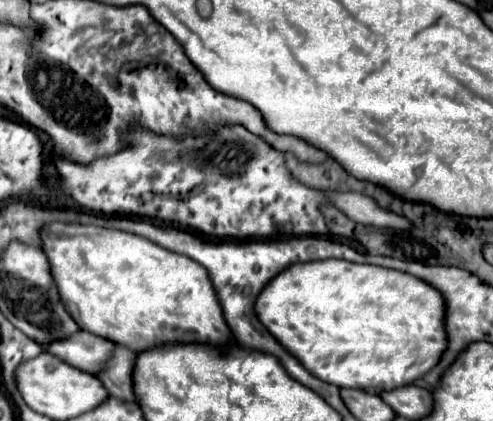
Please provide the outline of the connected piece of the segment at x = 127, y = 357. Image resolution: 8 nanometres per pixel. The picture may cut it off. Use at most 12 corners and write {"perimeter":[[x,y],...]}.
{"perimeter":[[116,347],[100,375],[108,393],[136,403],[132,383],[136,357]]}

